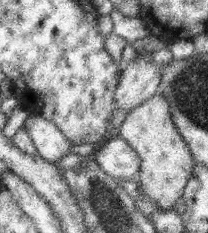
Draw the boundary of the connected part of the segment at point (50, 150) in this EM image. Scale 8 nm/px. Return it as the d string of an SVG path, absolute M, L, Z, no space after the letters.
M37 114L29 115L24 127L34 143L38 156L49 163L56 162L56 165L67 154L72 153L71 143L52 124Z

